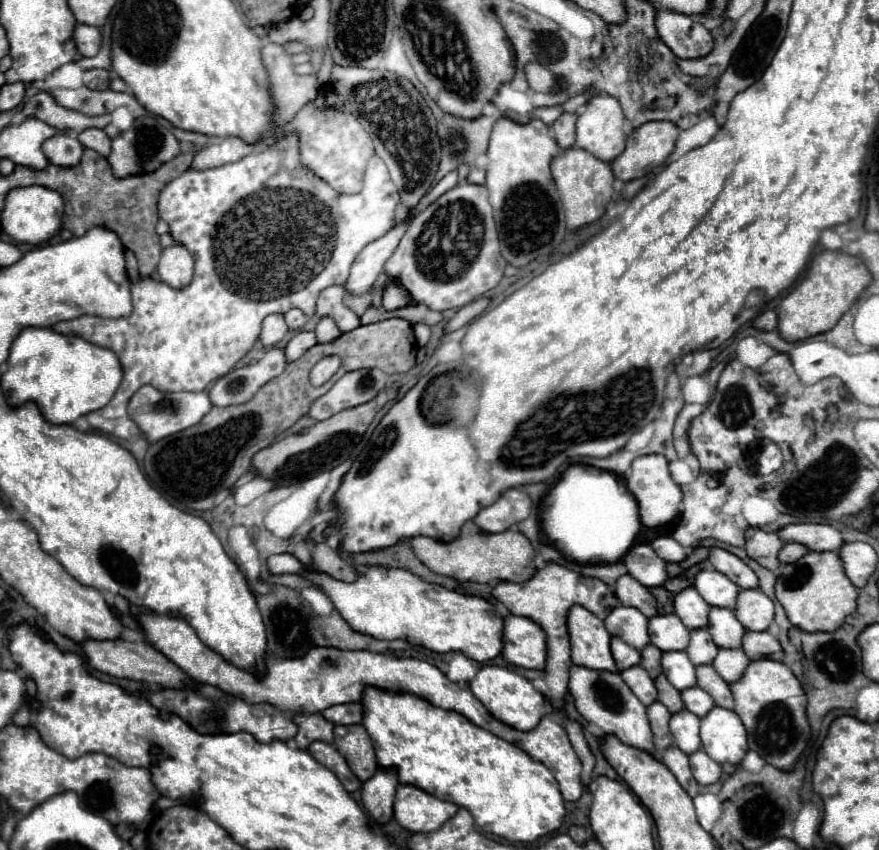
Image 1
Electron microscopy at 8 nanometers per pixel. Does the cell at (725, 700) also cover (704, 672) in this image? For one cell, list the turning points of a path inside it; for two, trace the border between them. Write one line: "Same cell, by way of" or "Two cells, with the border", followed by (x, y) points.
Same cell, by way of (711, 688)

